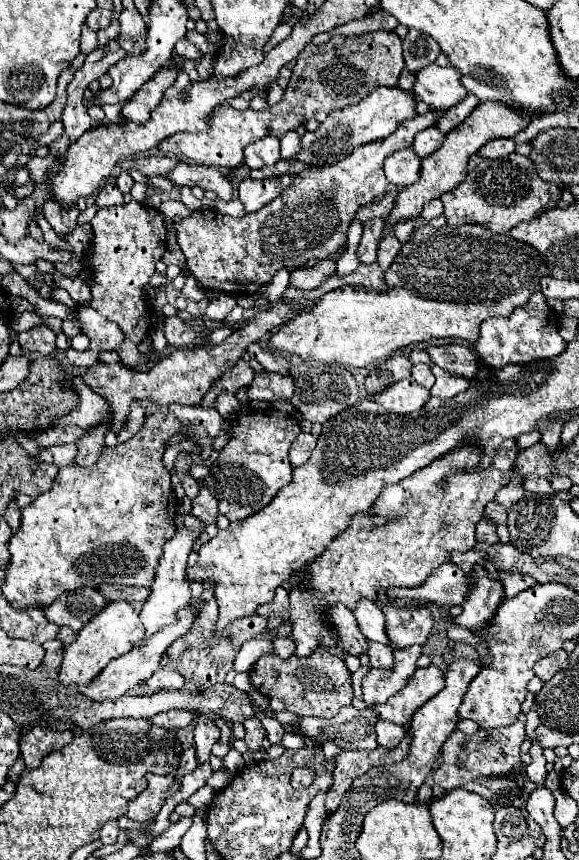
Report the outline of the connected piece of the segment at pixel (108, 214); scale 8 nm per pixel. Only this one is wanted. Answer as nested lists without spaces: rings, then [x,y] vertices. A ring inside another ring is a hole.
[[[129,202],[121,206],[101,208],[91,220],[91,228],[93,242],[83,264],[89,270],[93,284],[89,286],[91,300],[87,300],[83,306],[91,306],[109,322],[115,322],[121,328],[125,340],[115,348],[115,352],[119,354],[119,362],[125,368],[137,368],[151,362],[157,354],[155,348],[141,352],[139,344],[149,338],[153,310],[145,294],[145,284],[155,272],[155,262],[167,250],[165,220],[159,210],[139,202]]]

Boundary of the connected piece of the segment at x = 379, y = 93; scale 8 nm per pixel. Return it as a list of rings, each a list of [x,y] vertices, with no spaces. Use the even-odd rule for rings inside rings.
[[[375,88],[359,104],[331,112],[315,132],[305,132],[301,136],[301,152],[293,156],[293,160],[305,162],[315,168],[337,164],[357,146],[391,136],[399,128],[399,124],[403,120],[409,120],[411,116],[415,116],[415,98],[411,96],[411,92],[403,92],[399,88]]]

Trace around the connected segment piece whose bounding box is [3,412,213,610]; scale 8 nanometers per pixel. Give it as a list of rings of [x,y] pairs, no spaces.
[[[157,412],[147,416],[145,426],[135,434],[127,444],[117,444],[113,448],[105,446],[91,468],[83,466],[65,466],[59,468],[57,478],[51,488],[39,494],[23,512],[21,512],[21,530],[11,536],[9,552],[11,562],[7,564],[7,578],[3,592],[11,606],[17,610],[31,608],[39,602],[47,608],[63,592],[81,588],[81,586],[101,586],[105,584],[123,584],[123,586],[145,586],[149,588],[155,578],[155,568],[163,556],[163,544],[175,534],[175,510],[177,498],[171,490],[169,470],[163,464],[165,442],[175,434],[183,432],[187,440],[197,442],[201,448],[203,460],[213,452],[211,438],[203,426],[183,424],[173,412]]]

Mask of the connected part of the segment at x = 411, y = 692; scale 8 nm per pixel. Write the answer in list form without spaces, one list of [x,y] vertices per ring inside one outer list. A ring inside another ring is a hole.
[[[435,664],[419,668],[401,692],[391,696],[385,704],[373,706],[373,710],[375,714],[379,714],[379,718],[405,726],[413,718],[413,712],[421,704],[431,700],[437,692],[441,692],[443,686],[445,686],[445,676]]]

